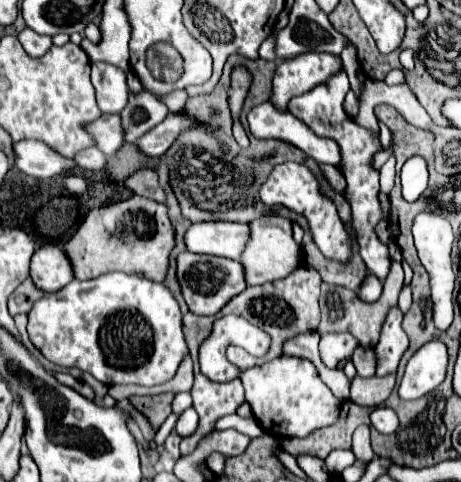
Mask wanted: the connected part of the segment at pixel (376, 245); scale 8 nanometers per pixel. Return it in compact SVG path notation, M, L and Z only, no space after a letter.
M343 72L331 76L331 80L323 82L323 84L317 84L315 88L311 88L311 92L305 92L301 96L295 96L291 100L291 112L293 116L297 116L299 120L303 120L315 134L319 136L327 136L327 138L333 138L337 140L337 144L341 146L341 156L343 156L343 176L347 180L347 200L353 208L353 226L357 230L357 244L359 244L359 252L361 252L361 258L363 262L367 264L367 268L381 280L385 282L387 274L389 274L389 268L391 268L391 258L389 258L389 252L387 252L387 246L375 236L373 228L379 220L383 220L381 216L381 208L379 208L379 202L377 202L377 192L379 192L379 172L375 172L371 168L371 160L373 160L373 154L377 150L381 150L381 142L365 128L357 126L343 110L343 100L345 100L345 94L349 90L349 78Z

